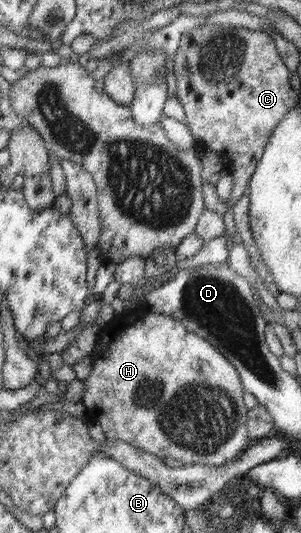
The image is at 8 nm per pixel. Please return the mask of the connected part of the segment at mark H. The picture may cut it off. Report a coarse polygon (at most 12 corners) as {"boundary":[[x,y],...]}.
{"boundary":[[147,308],[101,328],[88,423],[164,461],[249,444],[233,363]]}

